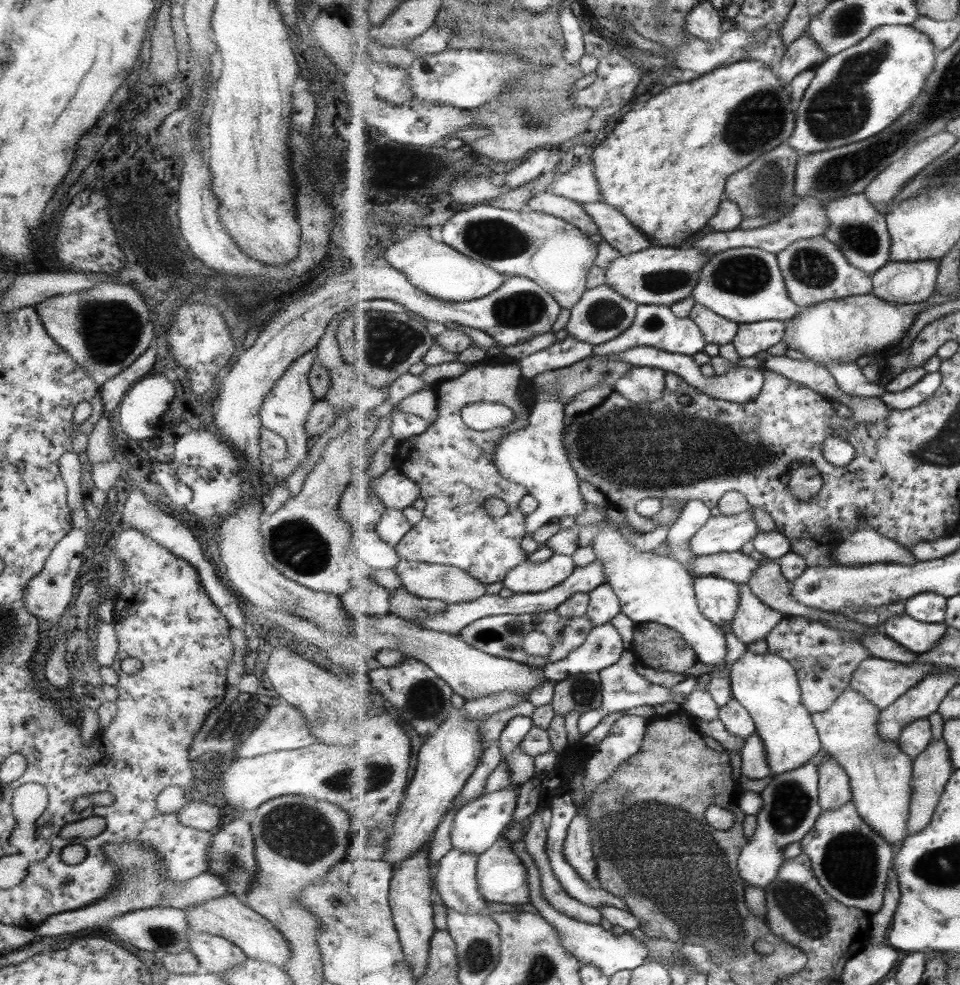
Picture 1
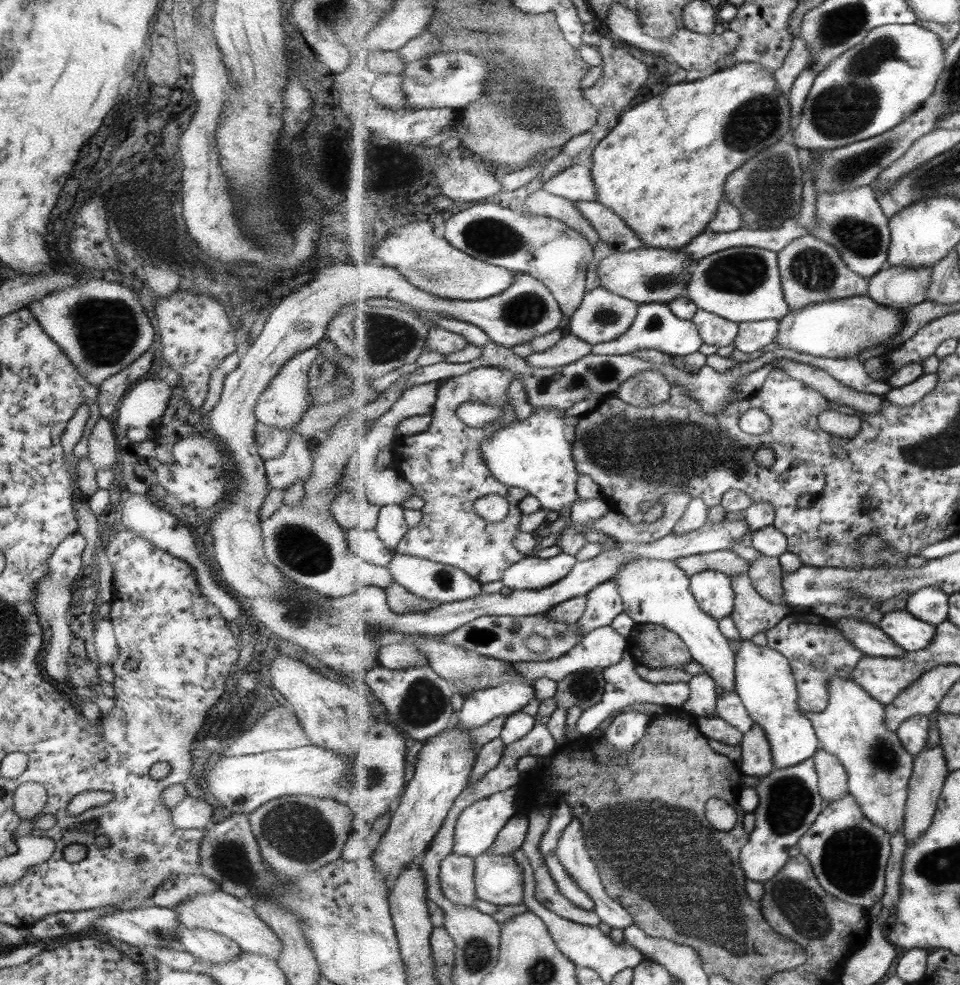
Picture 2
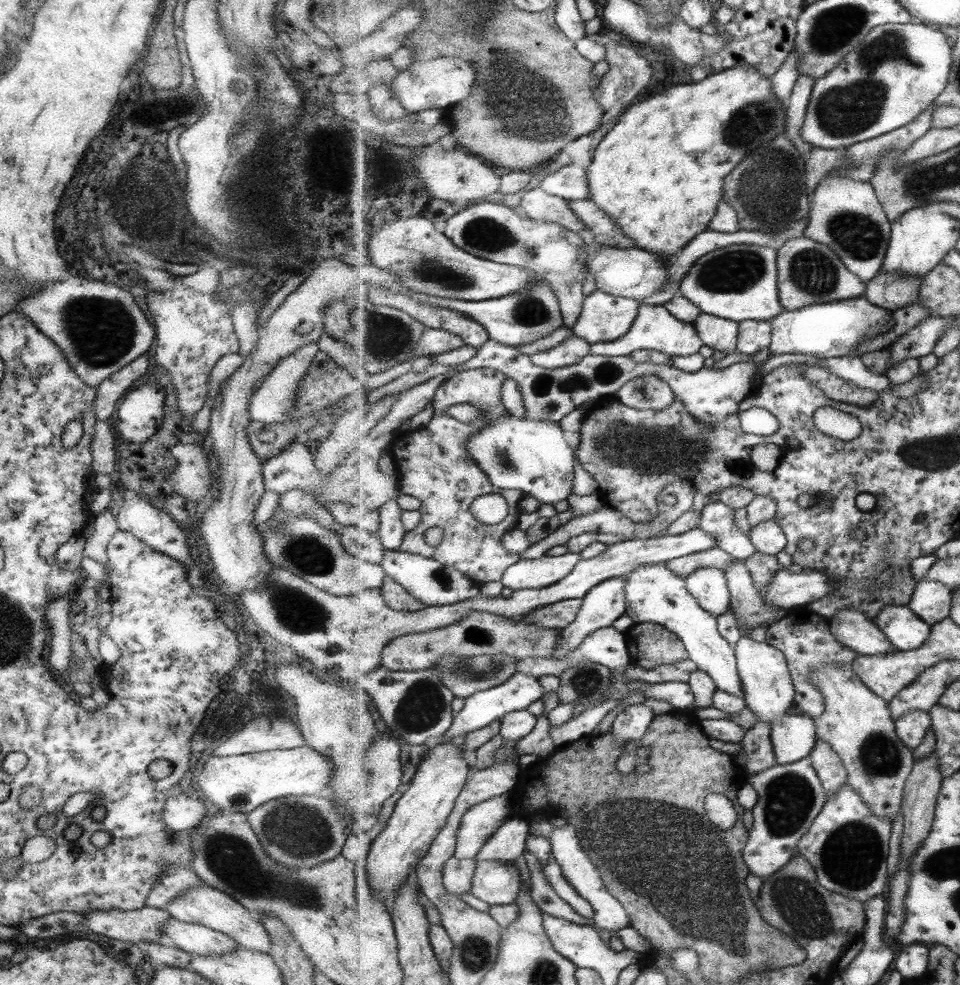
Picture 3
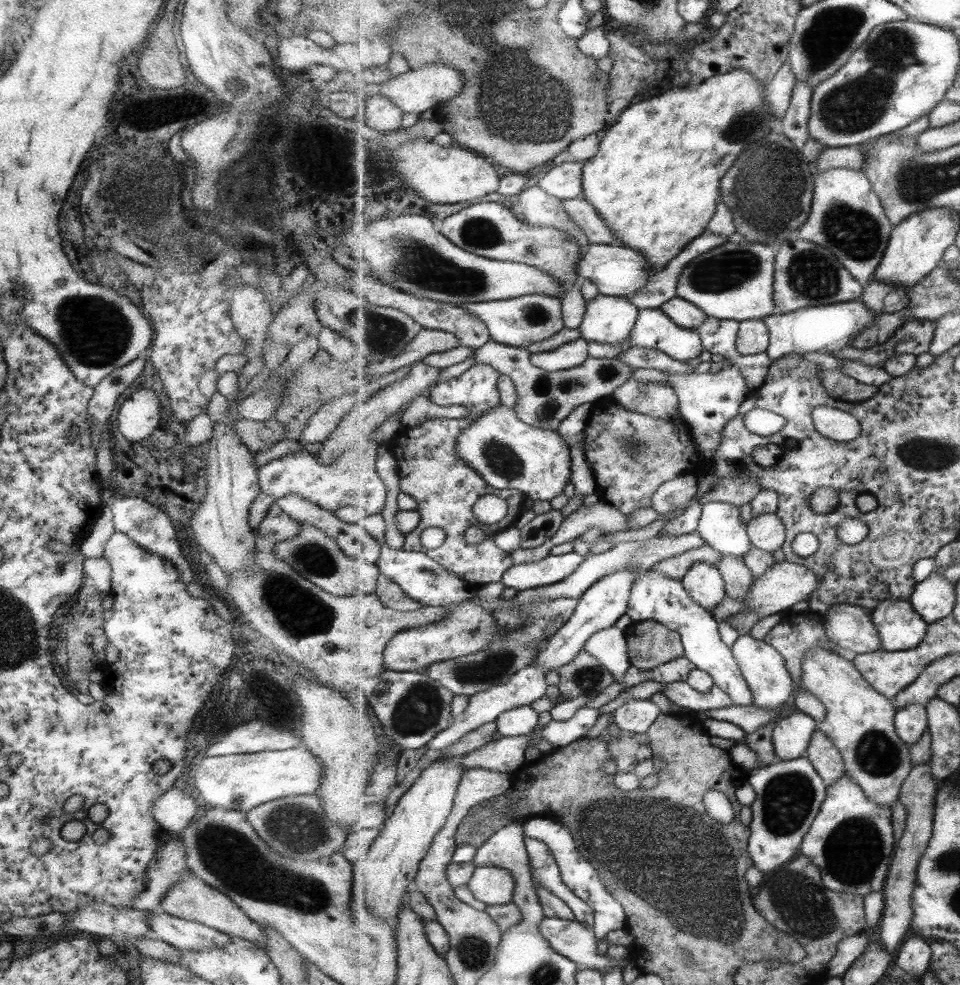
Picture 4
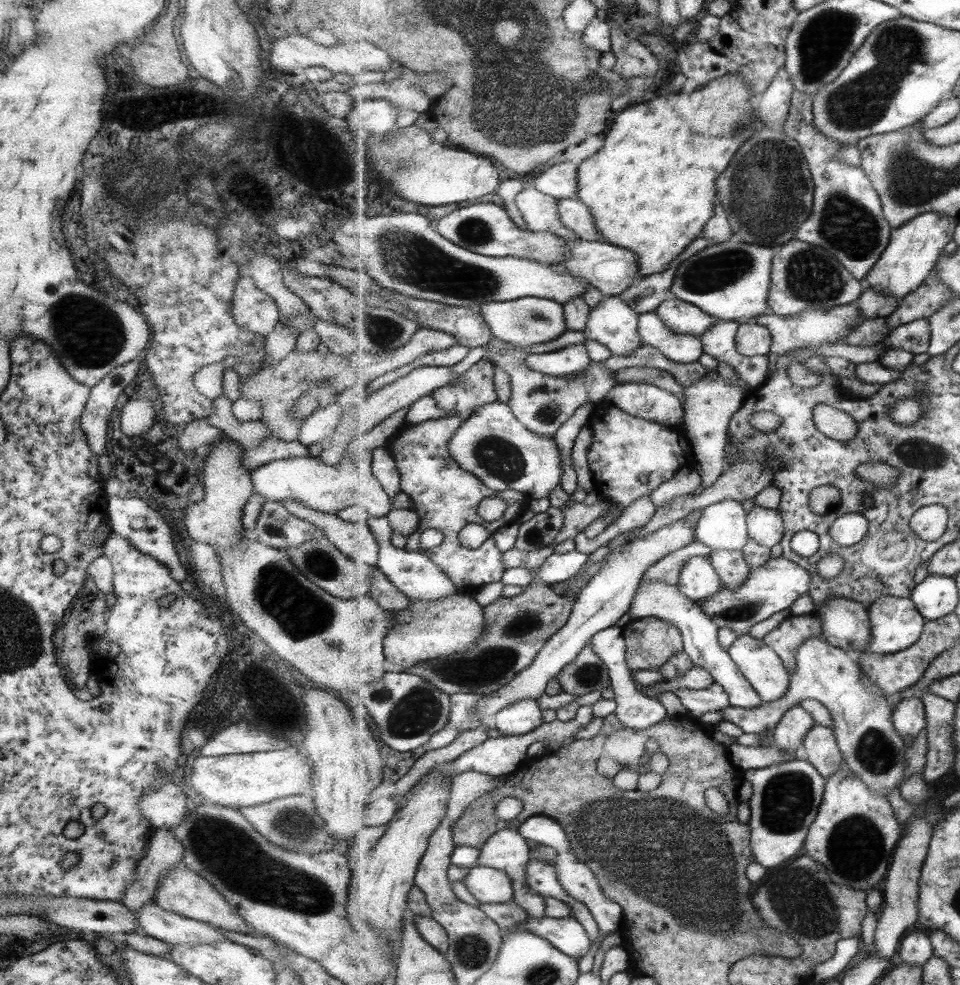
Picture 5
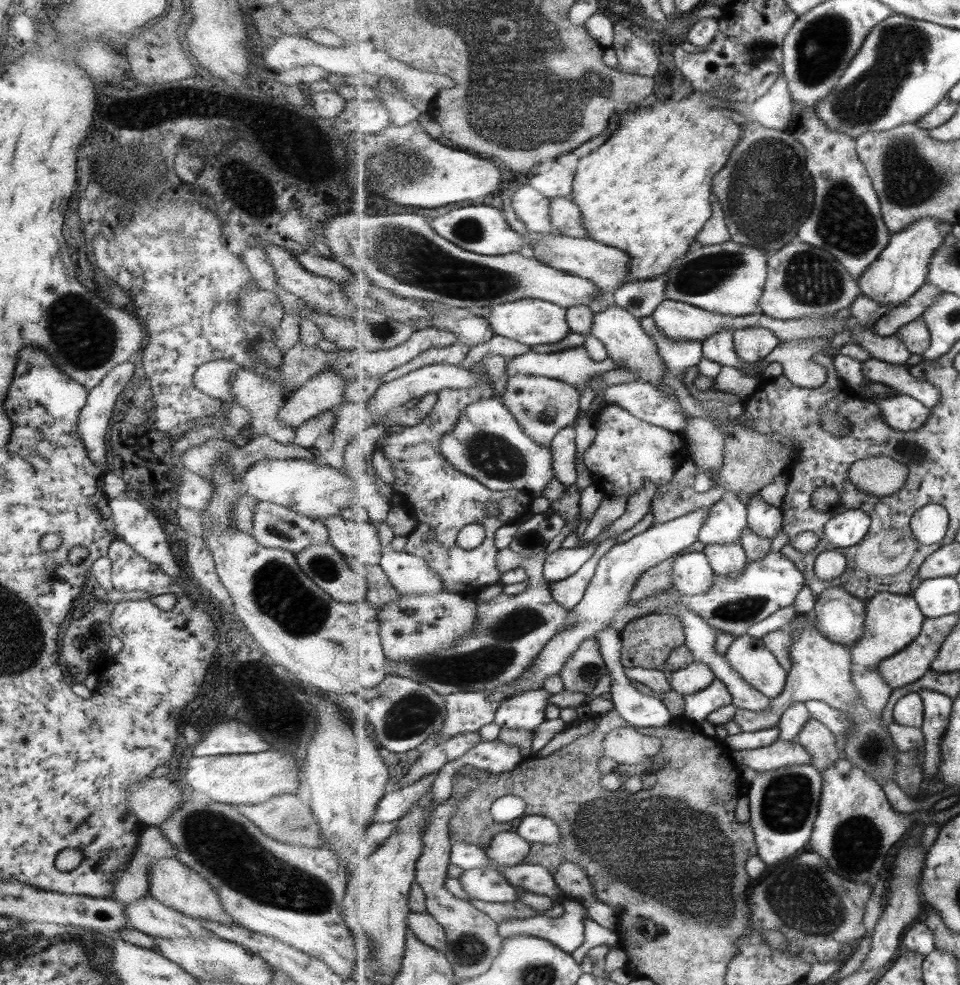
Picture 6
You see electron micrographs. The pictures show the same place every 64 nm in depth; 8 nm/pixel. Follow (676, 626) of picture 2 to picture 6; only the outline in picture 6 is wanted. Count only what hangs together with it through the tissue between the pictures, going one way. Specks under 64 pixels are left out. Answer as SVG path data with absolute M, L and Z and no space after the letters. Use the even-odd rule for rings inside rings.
M657 591L654 592L650 597L643 597L638 604L640 604L641 609L643 609L643 616L656 614L669 614L673 617L679 617L681 624L684 624L684 631L686 634L686 645L689 650L693 653L694 660L697 662L702 662L711 668L715 673L716 678L722 680L727 688L730 689L730 693L734 697L732 704L734 704L739 709L745 709L750 711L765 711L770 707L773 700L770 699L764 692L757 690L752 684L749 684L743 676L739 674L733 668L733 665L728 661L726 654L719 654L717 652L717 634L718 630L709 624L709 621L703 619L703 616L699 616L697 612L692 610L687 610L683 608L683 605L673 605L673 608L665 608L665 606L670 606L670 600L672 600L672 594L669 591Z

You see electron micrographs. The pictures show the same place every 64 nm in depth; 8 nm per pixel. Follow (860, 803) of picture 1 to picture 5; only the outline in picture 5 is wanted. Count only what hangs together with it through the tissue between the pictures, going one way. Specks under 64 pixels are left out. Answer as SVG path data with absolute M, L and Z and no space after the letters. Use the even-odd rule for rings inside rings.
M822 637L810 638L798 650L798 669L792 675L789 692L781 700L752 709L724 707L722 720L735 723L745 733L762 734L775 730L785 713L795 705L805 699L818 700L831 713L834 723L830 728L838 737L845 763L870 785L871 792L888 797L906 779L908 746L897 732L894 709L885 697L872 693L862 677L860 664L851 660L845 650L829 644Z

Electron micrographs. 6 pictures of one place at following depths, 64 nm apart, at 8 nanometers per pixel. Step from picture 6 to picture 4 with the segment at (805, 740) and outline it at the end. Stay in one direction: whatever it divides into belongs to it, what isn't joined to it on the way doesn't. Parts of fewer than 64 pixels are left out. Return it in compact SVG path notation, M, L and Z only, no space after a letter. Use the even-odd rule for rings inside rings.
M817 729L807 752L808 759L818 769L826 787L833 786L846 775L846 764L842 753L825 732Z

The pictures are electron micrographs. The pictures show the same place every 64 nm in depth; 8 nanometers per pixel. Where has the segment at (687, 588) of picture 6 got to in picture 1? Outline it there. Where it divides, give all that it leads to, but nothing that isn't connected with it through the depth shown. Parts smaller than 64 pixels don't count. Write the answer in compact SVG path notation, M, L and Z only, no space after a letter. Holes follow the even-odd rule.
M699 576L695 579L696 595L703 617L719 626L730 625L739 611L740 586L721 576Z

